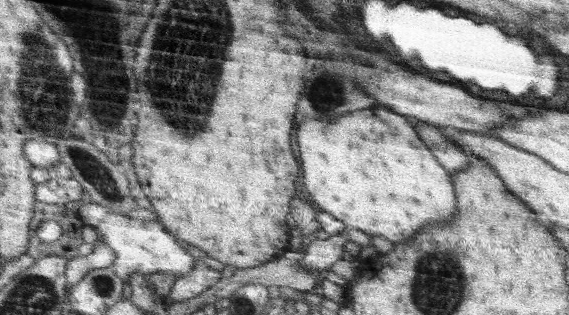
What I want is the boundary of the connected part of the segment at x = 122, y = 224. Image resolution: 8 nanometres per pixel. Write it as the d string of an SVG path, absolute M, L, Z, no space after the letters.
M92 201L91 204L86 204L78 210L80 211L82 218L88 225L94 227L100 235L100 241L110 244L117 253L117 260L114 265L119 276L122 276L124 280L132 283L134 274L155 274L155 273L175 273L179 279L189 274L196 266L195 258L180 245L178 237L170 232L167 227L160 222L154 221L142 221L132 218L128 215L122 215L117 211L111 211L105 204Z

